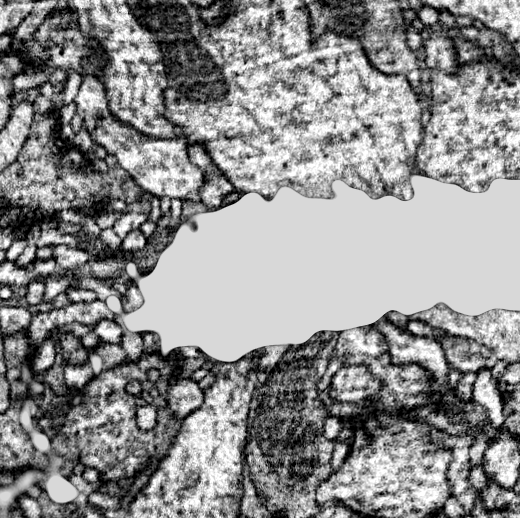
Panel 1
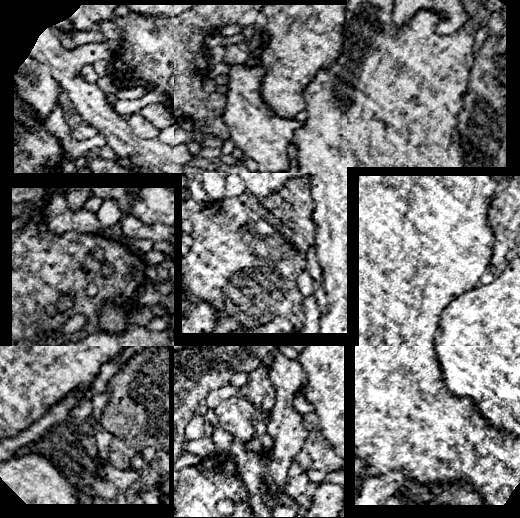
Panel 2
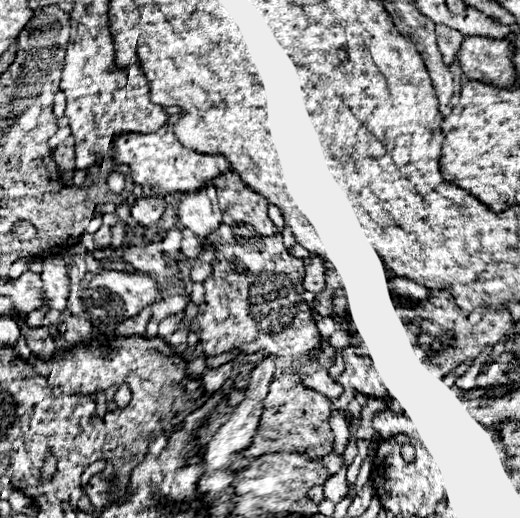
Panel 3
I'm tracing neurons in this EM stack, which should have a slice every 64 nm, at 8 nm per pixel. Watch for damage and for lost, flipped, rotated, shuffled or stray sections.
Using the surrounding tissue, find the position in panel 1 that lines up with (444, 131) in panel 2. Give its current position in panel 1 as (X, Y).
(307, 26)

